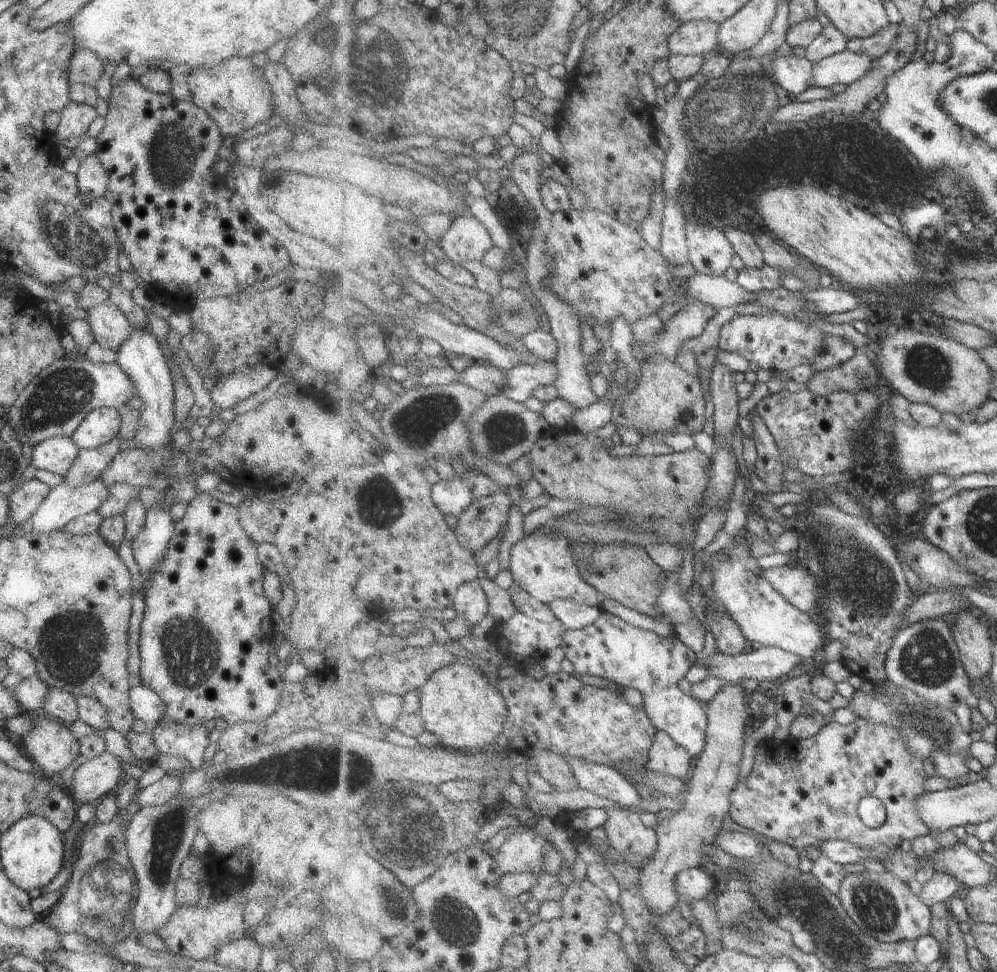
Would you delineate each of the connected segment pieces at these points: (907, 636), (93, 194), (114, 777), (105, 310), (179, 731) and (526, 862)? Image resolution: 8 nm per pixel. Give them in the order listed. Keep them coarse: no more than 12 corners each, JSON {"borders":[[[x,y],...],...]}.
{"borders":[[[952,623],[900,630],[886,668],[928,702],[981,706]],[[95,153],[79,164],[77,185],[87,198],[105,195],[109,172]],[[106,750],[83,760],[70,793],[98,803],[122,782],[120,760]],[[110,300],[90,307],[84,320],[95,340],[116,351],[133,331]],[[162,718],[149,732],[159,754],[206,764],[206,726],[180,726]],[[534,828],[494,857],[505,873],[545,872],[552,842]]]}

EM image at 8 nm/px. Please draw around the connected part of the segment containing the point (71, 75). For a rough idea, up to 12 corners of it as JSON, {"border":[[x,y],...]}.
{"border":[[76,47],[67,64],[69,83],[96,86],[103,58]]}

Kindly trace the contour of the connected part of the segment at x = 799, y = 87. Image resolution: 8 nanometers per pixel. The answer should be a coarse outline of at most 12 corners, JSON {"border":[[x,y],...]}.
{"border":[[774,56],[782,92],[799,95],[815,86],[807,57]]}

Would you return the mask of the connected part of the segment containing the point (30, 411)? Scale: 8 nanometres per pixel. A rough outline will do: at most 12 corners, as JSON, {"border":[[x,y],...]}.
{"border":[[113,363],[43,368],[5,421],[32,445],[70,437],[100,407],[136,398]]}

